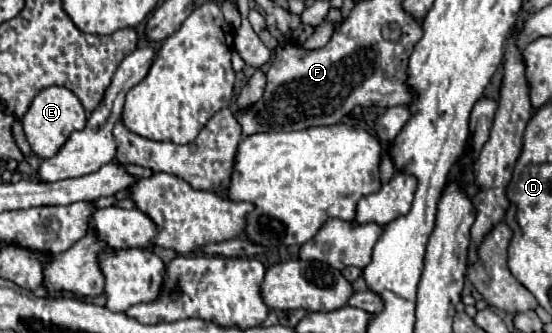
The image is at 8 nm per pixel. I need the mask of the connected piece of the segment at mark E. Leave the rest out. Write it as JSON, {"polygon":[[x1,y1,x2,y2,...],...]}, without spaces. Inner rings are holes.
{"polygon":[[51,85,51,87,45,87,41,89,35,99,31,101,27,113,23,115,23,131,27,135,27,141,33,149,35,155,39,155,41,159,47,159,47,157,53,157,59,147,67,141,67,137,73,133,73,131,81,131,85,127,85,111,79,103,79,99,75,97,73,91,69,91,67,87,59,87,59,85]]}

